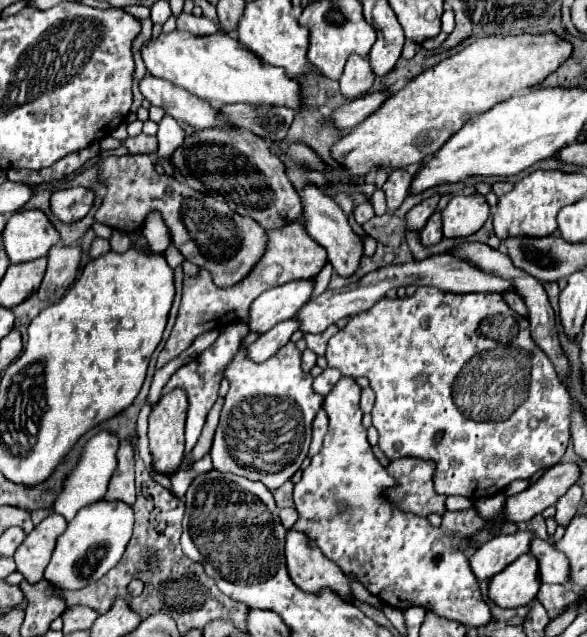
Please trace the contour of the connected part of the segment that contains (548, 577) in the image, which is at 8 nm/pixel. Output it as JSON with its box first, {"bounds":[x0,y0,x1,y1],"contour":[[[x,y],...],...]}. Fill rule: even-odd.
{"bounds":[530,538,568,584],"contour":[[[534,538],[530,546],[530,554],[538,560],[540,580],[548,584],[564,584],[568,582],[568,560],[546,540]]]}

